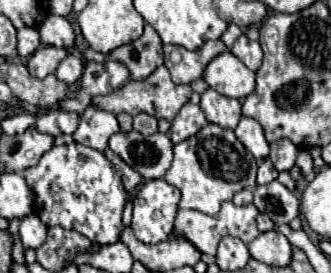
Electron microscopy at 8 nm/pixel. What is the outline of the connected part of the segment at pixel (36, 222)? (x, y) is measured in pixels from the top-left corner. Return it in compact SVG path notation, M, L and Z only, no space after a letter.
M29 214L21 220L19 238L25 248L39 248L45 242L45 236L47 236L47 226L39 220L39 216Z

